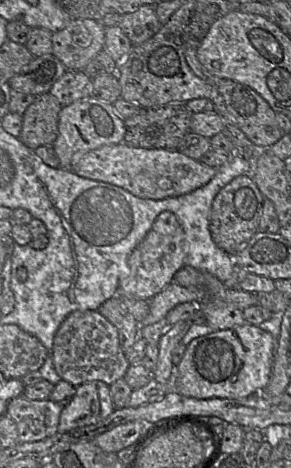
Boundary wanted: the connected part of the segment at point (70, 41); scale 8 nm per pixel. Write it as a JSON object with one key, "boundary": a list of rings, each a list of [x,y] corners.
{"boundary":[[[91,19],[72,20],[64,29],[52,34],[53,52],[69,71],[82,70],[95,56],[104,50],[105,27]]]}

